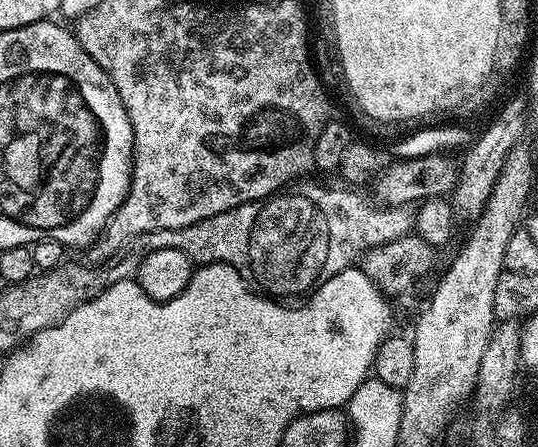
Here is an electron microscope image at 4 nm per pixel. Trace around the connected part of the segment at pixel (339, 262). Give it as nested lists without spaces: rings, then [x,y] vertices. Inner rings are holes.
[[[360,190],[346,191],[346,195],[341,191],[325,191],[313,202],[313,211],[325,219],[325,259],[321,259],[322,267],[317,267],[318,281],[335,277],[335,273],[354,266],[369,251],[410,234],[415,227],[415,215],[408,206],[376,207],[360,195]]]

